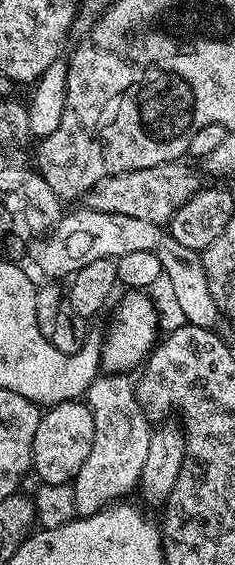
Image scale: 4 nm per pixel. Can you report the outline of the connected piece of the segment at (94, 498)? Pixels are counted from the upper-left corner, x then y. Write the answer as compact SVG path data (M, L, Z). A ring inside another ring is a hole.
M100 374L89 386L85 397L93 416L93 450L89 450L89 458L85 458L85 466L76 474L73 481L75 489L75 510L79 516L92 516L116 502L122 501L127 491L134 489L141 478L142 466L148 457L150 436L153 424L139 400L135 396L135 384L127 374Z

